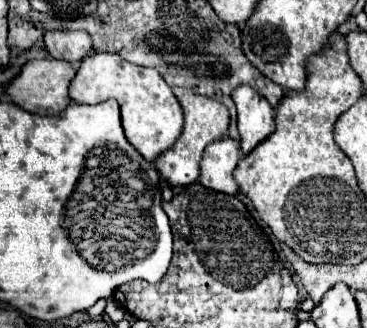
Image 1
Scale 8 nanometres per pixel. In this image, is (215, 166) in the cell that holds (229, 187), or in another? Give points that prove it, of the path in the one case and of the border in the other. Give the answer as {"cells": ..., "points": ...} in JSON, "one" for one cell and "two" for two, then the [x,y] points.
{"cells":"one","points":[[218,178]]}

